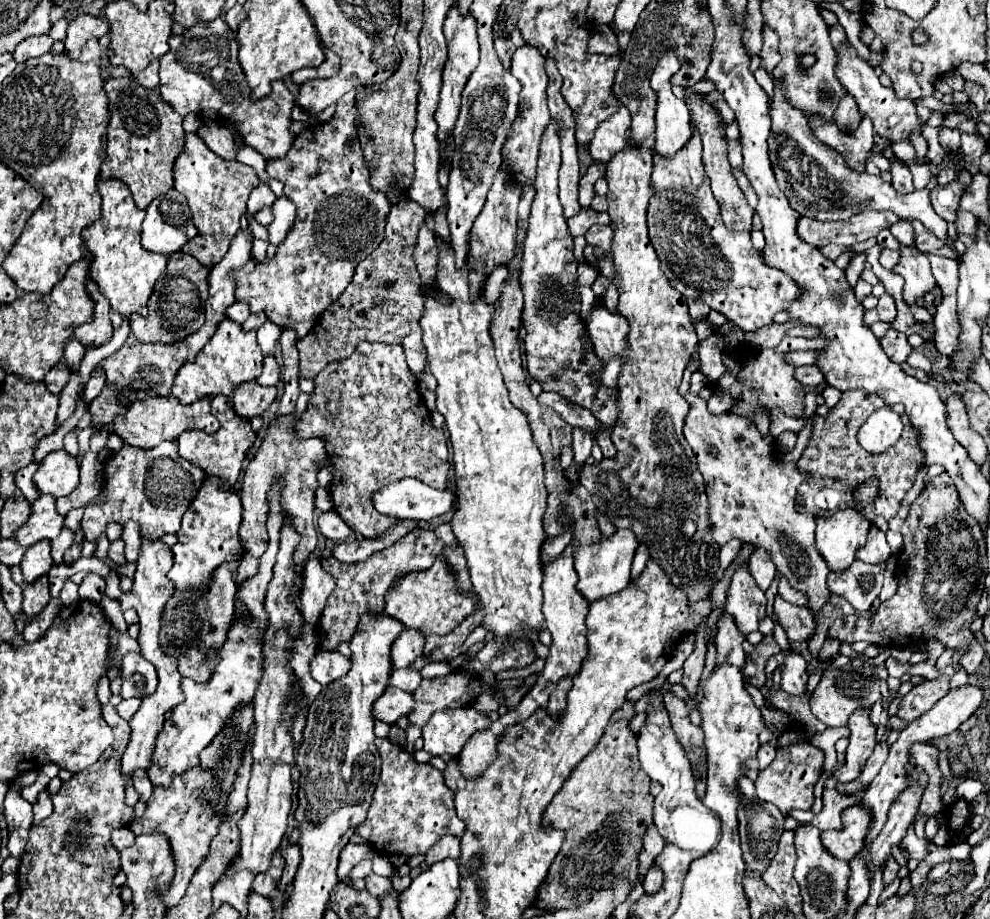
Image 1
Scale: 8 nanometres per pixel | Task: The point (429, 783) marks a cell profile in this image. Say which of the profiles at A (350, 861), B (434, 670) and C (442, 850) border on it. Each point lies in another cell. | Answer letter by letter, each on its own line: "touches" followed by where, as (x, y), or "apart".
A: touches (373, 848)
B: apart
C: touches (440, 838)

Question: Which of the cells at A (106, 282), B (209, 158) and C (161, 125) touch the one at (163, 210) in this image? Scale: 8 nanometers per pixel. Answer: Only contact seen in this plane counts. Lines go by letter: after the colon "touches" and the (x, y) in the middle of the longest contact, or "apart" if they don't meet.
A: touches (141, 240)
B: touches (190, 214)
C: touches (158, 196)

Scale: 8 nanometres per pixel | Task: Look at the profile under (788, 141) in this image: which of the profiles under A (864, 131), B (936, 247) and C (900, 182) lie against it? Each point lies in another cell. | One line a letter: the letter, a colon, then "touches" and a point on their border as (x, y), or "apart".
A: touches (832, 148)
B: touches (929, 229)
C: touches (900, 191)

